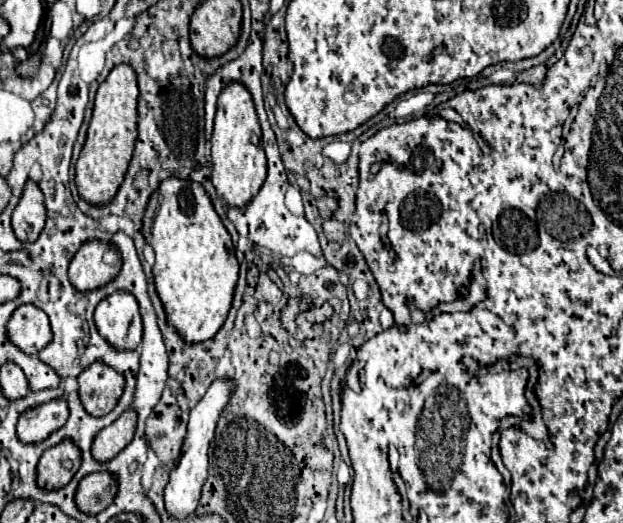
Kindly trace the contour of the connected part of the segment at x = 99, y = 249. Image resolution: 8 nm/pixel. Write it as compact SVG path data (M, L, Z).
M86 241L70 261L70 281L78 291L92 291L108 281L112 281L122 267L122 261L118 255L116 261L110 265L106 263L106 251L114 251L110 243L102 241Z

